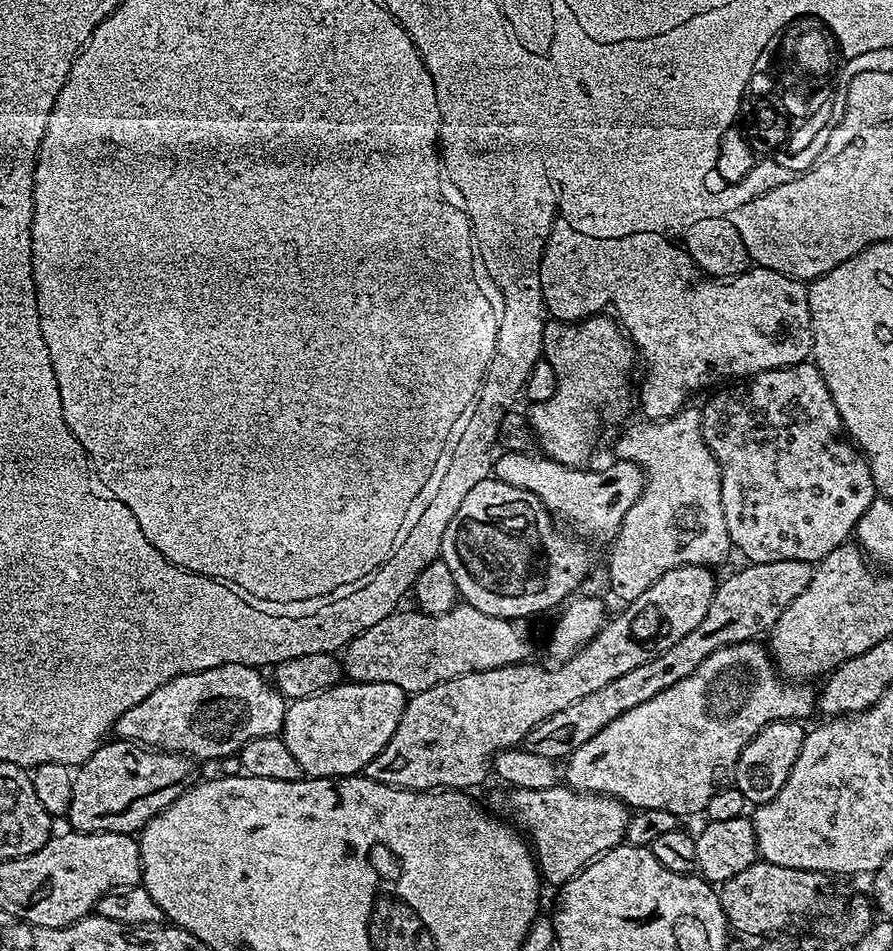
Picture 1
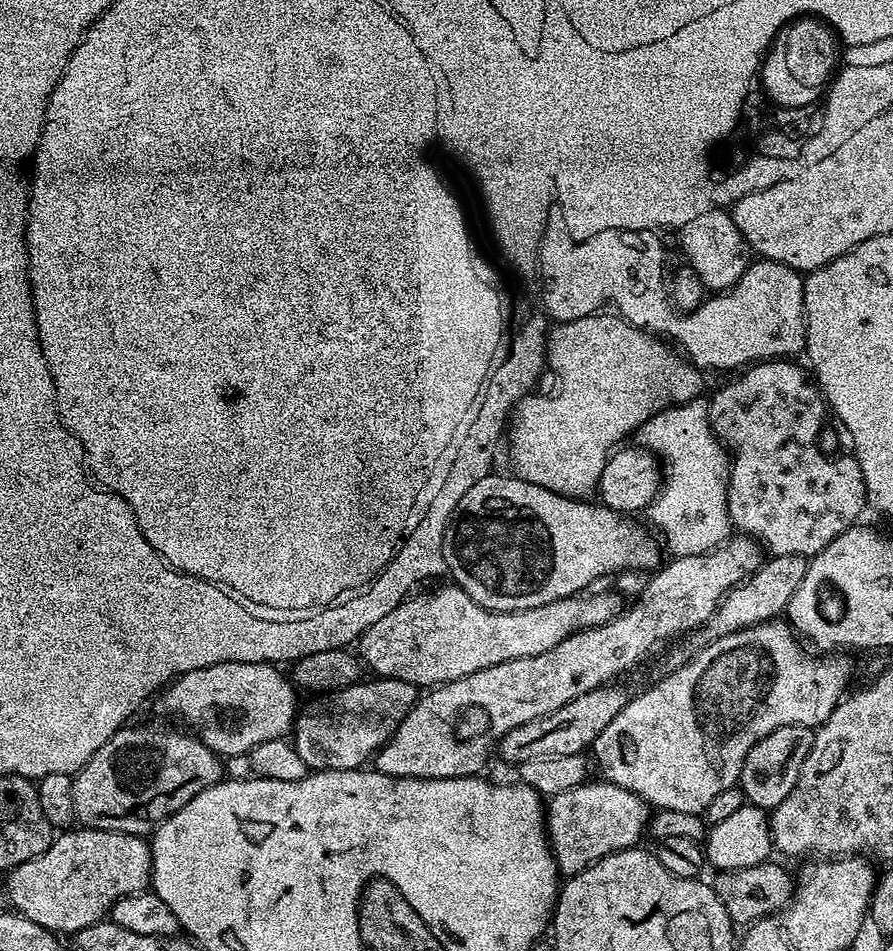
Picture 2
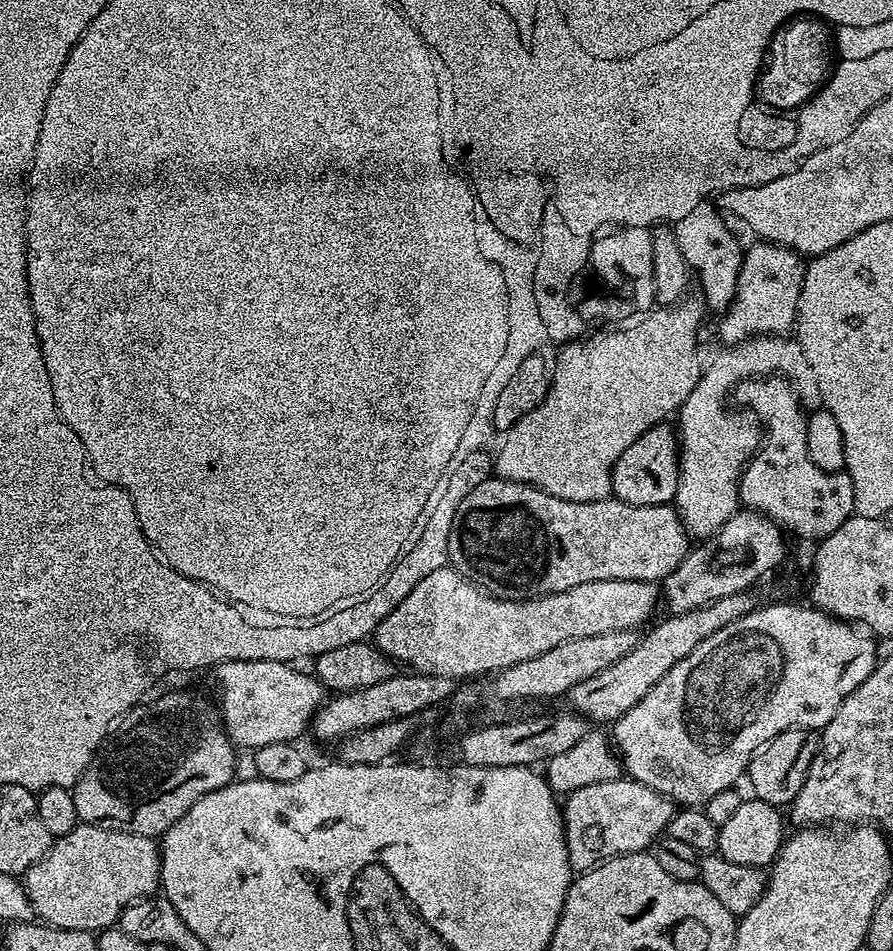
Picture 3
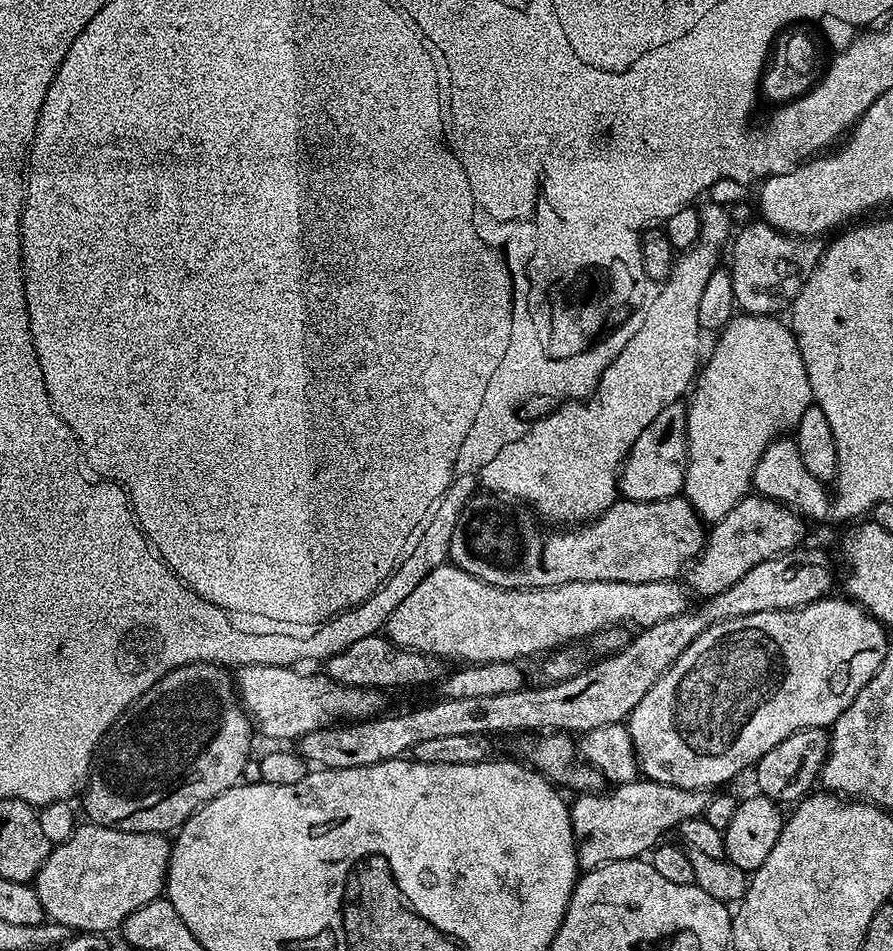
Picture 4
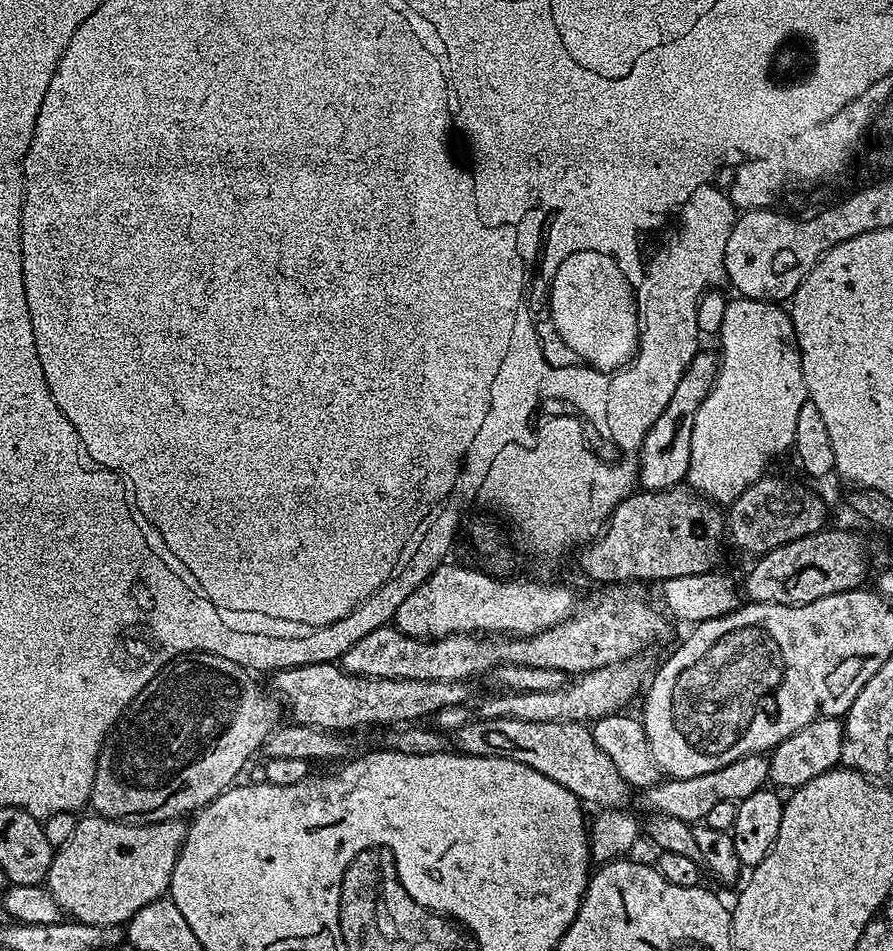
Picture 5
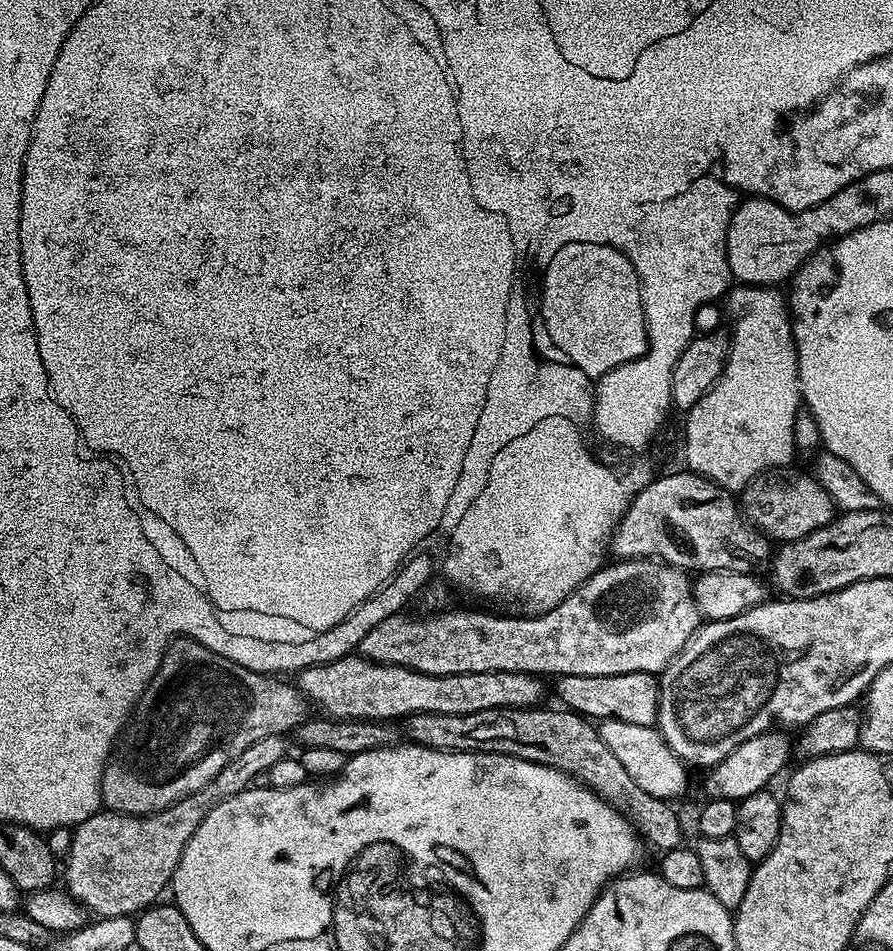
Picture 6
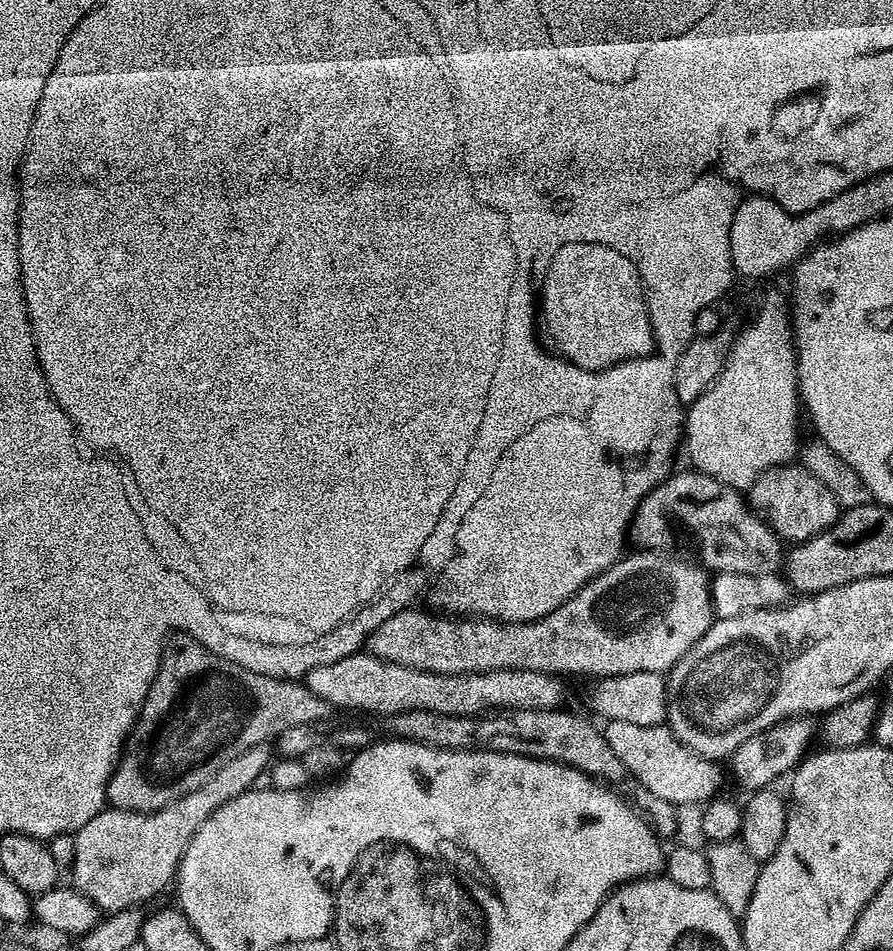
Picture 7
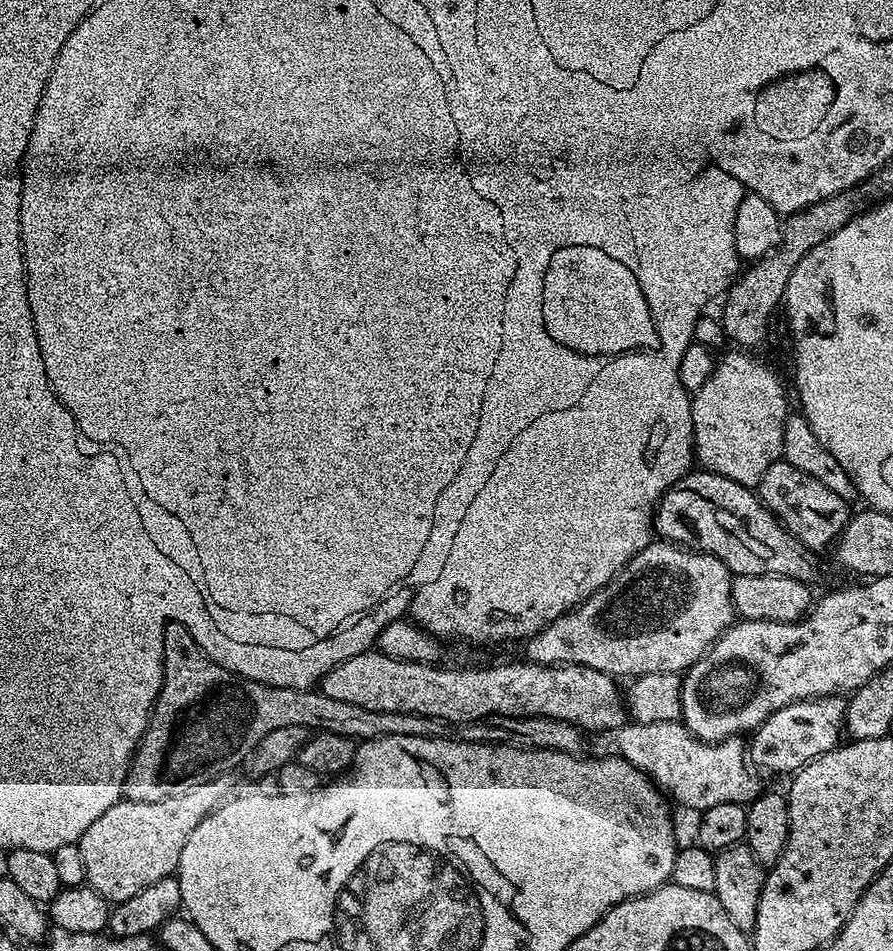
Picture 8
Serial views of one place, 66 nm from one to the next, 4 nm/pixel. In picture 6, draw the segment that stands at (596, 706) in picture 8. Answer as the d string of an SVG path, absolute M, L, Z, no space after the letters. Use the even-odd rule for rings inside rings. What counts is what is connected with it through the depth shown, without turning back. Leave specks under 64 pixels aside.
M349 654L343 656L340 660L331 660L329 664L315 664L313 668L303 669L298 676L298 687L305 697L313 705L317 704L321 708L325 717L333 720L383 720L385 722L400 722L414 714L429 712L430 714L474 714L478 710L494 710L495 708L530 708L541 703L540 695L543 694L544 688L537 677L526 674L525 672L479 672L478 674L450 674L449 676L435 676L434 674L422 674L402 666L386 666L385 664L375 664L364 659L359 654Z

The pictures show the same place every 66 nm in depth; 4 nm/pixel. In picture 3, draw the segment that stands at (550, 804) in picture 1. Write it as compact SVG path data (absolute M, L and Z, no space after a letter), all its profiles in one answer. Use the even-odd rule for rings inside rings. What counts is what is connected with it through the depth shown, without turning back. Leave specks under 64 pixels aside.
M631 778L594 782L567 793L565 800L562 811L568 864L576 874L589 872L613 856L651 849L665 835L670 818L678 810L669 796Z

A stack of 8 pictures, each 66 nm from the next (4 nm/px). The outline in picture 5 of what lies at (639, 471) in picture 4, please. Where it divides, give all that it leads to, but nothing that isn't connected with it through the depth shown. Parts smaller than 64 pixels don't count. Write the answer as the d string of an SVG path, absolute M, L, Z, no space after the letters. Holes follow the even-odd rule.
M701 350L690 358L682 378L678 380L670 402L666 402L666 410L658 414L654 426L648 428L646 438L640 447L640 474L638 484L645 492L661 492L667 488L675 488L687 477L690 466L690 434L694 430L694 414L698 414L698 406L706 402L706 394L714 386L720 369L720 357L715 351Z

